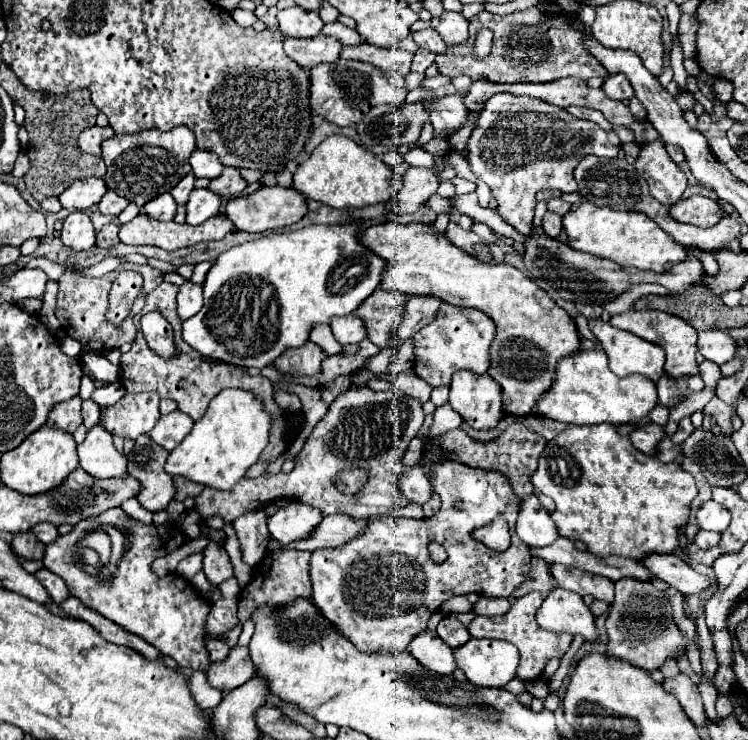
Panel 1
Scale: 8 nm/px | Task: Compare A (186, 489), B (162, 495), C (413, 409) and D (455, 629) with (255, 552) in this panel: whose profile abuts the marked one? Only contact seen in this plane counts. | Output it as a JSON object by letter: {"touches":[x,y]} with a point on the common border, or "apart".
{"A":"apart","B":"apart","C":{"touches":[245,513]},"D":"apart"}

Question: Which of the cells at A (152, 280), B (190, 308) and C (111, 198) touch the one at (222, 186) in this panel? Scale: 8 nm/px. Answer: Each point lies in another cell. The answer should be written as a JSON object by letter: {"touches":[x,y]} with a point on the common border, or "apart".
{"A":"apart","B":"apart","C":"apart"}

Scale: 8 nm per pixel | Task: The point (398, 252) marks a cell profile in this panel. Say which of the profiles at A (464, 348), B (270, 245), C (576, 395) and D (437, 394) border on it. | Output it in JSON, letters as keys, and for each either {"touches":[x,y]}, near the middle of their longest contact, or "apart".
{"A":{"touches":[489,317]},"B":{"touches":[373,253]},"C":{"touches":[554,377]},"D":"apart"}

